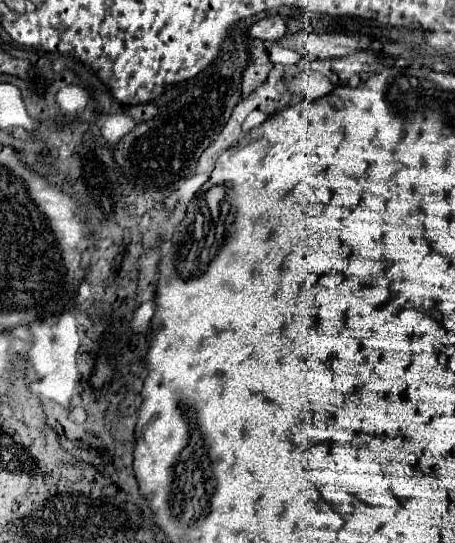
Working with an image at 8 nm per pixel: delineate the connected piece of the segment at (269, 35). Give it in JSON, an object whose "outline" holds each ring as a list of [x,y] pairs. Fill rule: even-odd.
{"outline":[[[268,16],[268,18],[254,22],[246,34],[252,38],[258,38],[258,40],[276,42],[286,34],[286,22],[282,16]]]}

